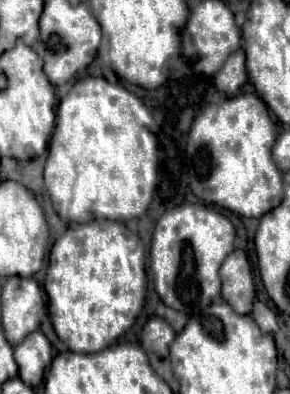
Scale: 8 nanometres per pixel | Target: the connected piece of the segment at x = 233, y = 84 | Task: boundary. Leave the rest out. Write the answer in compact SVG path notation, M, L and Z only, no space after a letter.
M238 49L234 51L228 61L224 63L224 67L214 75L214 83L216 83L216 89L226 93L226 95L232 95L236 93L248 79L248 73L246 73L246 65L244 65L244 51Z

